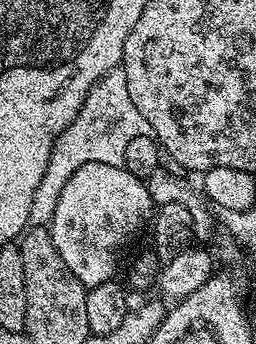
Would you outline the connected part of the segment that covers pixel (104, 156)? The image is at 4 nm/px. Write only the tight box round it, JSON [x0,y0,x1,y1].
[29,69,154,227]

